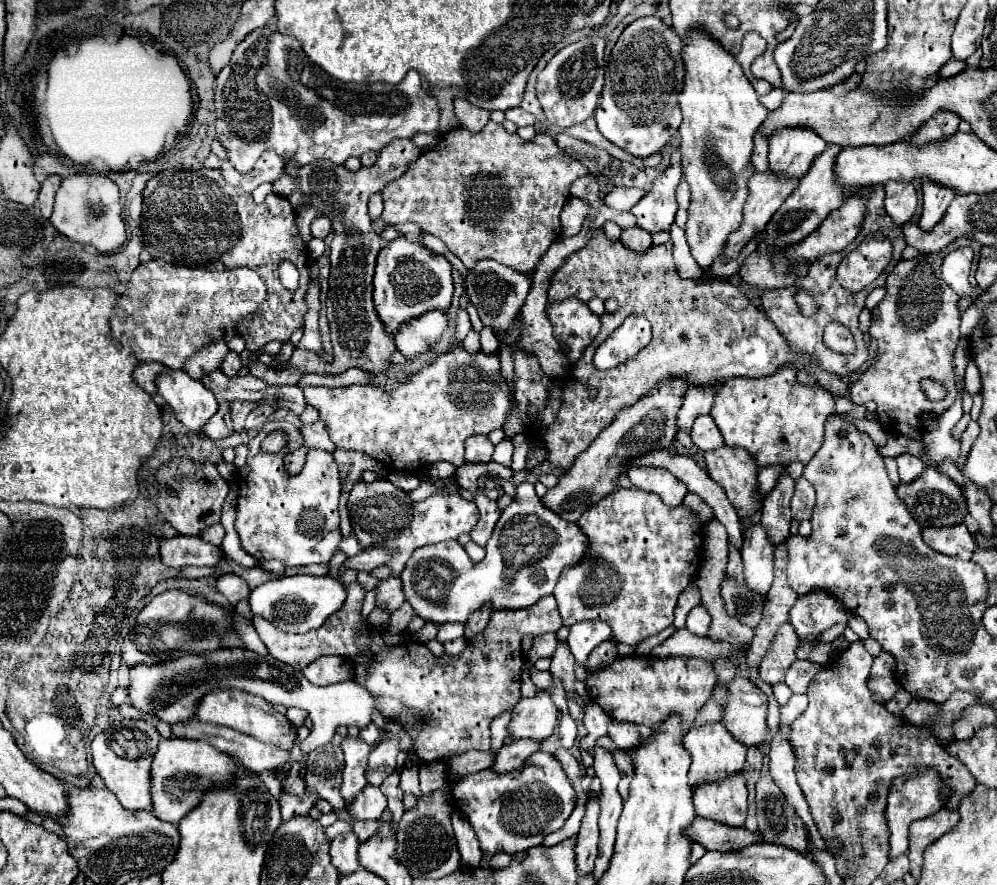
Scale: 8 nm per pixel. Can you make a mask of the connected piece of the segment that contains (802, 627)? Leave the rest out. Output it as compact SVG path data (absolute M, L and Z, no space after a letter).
M813 591L809 595L799 595L789 611L789 621L795 627L801 643L815 643L819 633L843 623L853 617L849 609L841 605L833 595L825 591Z

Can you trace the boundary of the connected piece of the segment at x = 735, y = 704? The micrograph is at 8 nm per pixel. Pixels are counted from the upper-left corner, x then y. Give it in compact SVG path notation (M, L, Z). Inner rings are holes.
M735 675L735 679L727 683L727 691L729 691L729 697L727 697L727 705L723 707L723 719L721 719L725 729L733 735L733 739L737 739L747 747L761 745L769 731L767 729L767 695L743 675Z

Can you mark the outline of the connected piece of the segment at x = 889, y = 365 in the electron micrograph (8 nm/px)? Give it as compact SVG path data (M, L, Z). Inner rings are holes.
M959 239L941 253L923 255L911 261L903 259L887 275L887 295L873 309L873 323L869 329L869 335L879 341L877 361L851 387L849 395L857 405L863 405L863 401L875 401L879 423L887 433L897 433L921 441L923 431L919 431L919 417L923 413L941 415L953 405L957 397L951 361L959 343L959 295L953 293L945 281L941 281L941 261L947 253L965 245L975 251L975 257L979 255L981 245L969 239ZM897 341L903 341L903 347L897 347ZM921 379L939 381L947 389L947 397L941 401L929 401L921 389Z

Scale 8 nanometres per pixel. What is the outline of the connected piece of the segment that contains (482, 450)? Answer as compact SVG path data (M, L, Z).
M473 435L465 441L465 461L489 463L493 455L493 443L485 435Z

